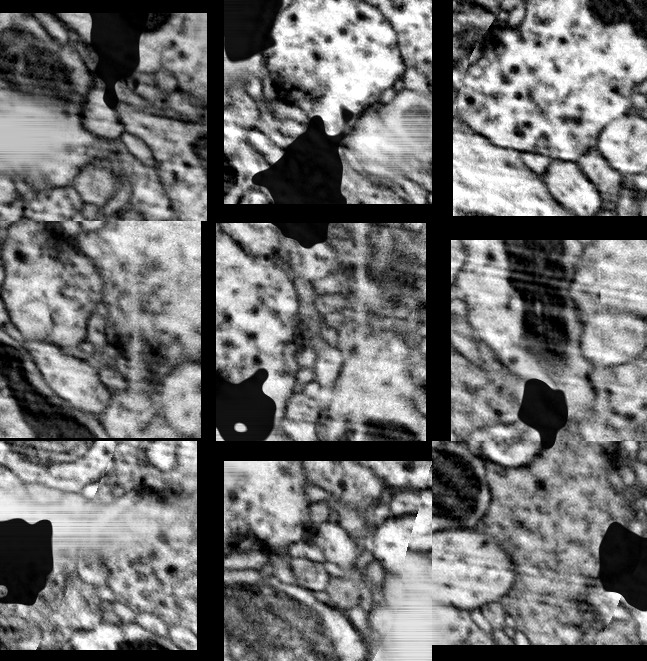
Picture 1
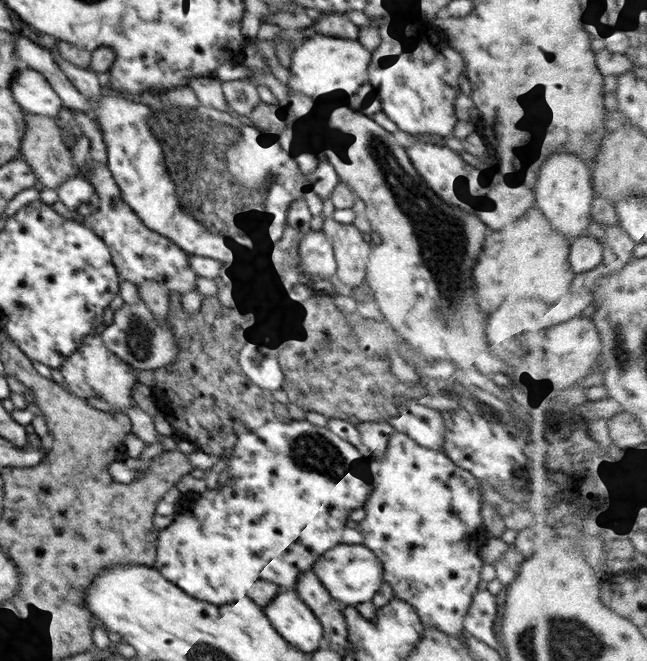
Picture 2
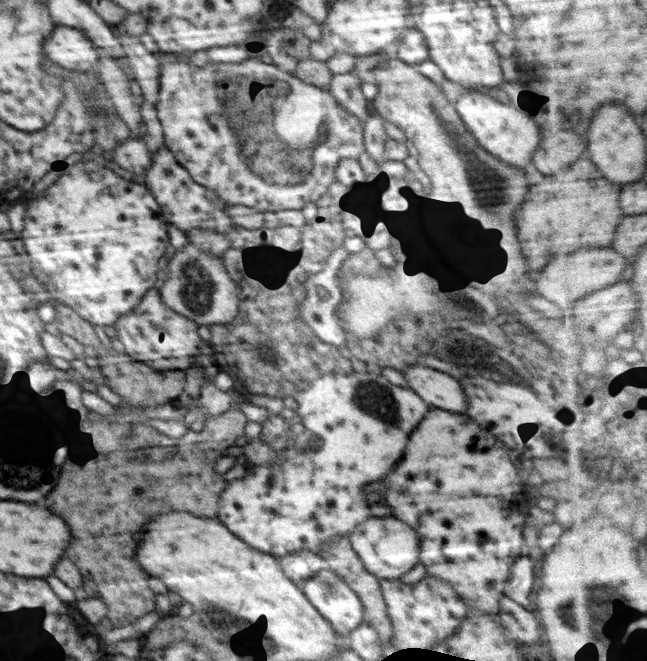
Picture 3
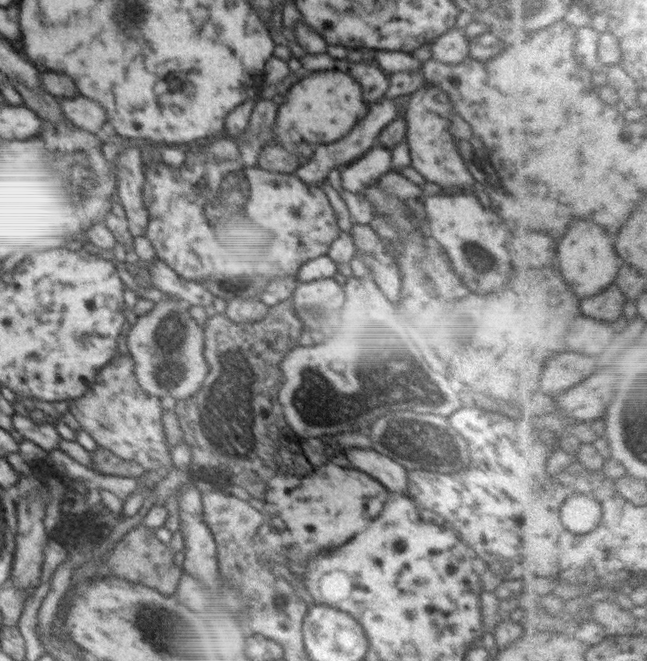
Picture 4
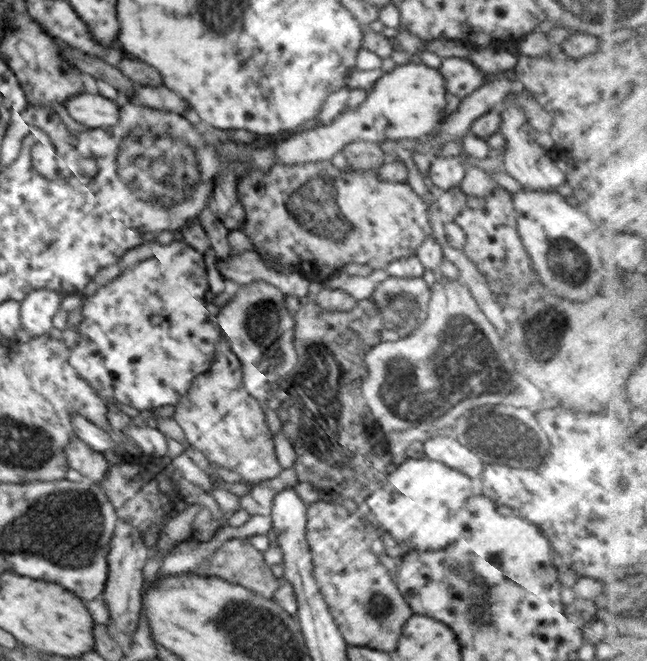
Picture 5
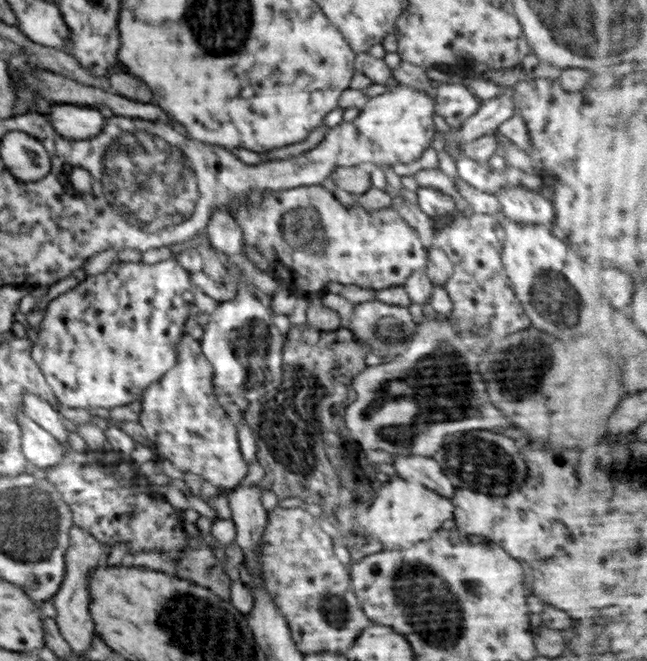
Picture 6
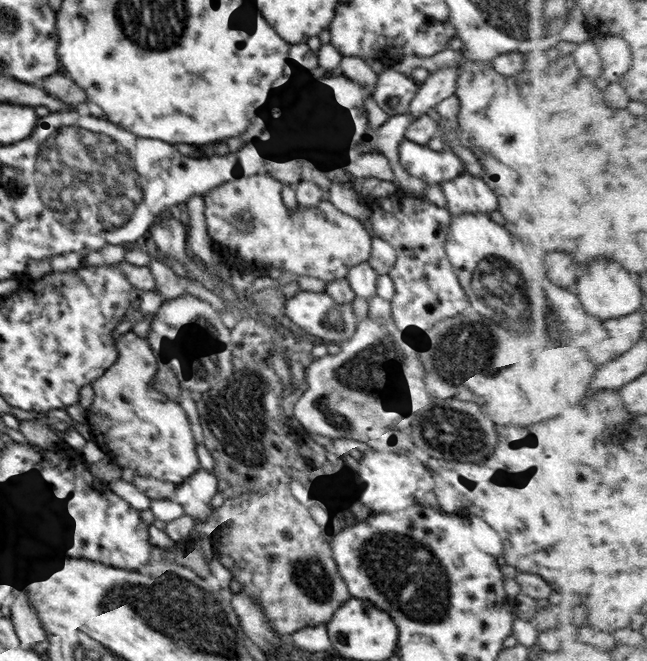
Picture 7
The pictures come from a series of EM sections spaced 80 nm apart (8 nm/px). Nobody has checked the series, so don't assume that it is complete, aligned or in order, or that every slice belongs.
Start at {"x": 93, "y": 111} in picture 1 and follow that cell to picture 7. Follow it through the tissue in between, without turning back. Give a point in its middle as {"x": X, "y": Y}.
{"x": 6, "y": 123}

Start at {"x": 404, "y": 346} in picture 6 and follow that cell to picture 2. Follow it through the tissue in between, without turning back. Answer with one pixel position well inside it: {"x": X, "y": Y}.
{"x": 317, "y": 259}

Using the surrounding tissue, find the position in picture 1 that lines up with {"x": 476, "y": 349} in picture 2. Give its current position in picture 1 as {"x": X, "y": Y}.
{"x": 566, "y": 366}

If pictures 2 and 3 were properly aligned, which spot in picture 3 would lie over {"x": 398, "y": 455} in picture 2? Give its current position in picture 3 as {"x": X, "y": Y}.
{"x": 431, "y": 426}

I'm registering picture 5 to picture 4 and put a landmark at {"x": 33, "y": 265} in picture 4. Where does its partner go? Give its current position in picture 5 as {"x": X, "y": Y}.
{"x": 137, "y": 269}

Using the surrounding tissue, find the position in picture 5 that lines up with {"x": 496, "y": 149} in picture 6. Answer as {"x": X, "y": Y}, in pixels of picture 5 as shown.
{"x": 505, "y": 122}

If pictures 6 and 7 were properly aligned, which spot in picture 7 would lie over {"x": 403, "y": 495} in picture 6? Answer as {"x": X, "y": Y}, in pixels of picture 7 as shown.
{"x": 380, "y": 469}

